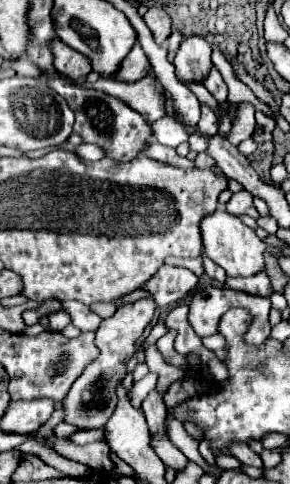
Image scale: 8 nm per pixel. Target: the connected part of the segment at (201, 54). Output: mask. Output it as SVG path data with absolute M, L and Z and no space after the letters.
M198 35L186 37L172 61L180 83L184 83L184 85L204 83L206 75L210 73L210 67L214 67L210 57L212 57L210 43L206 43Z

